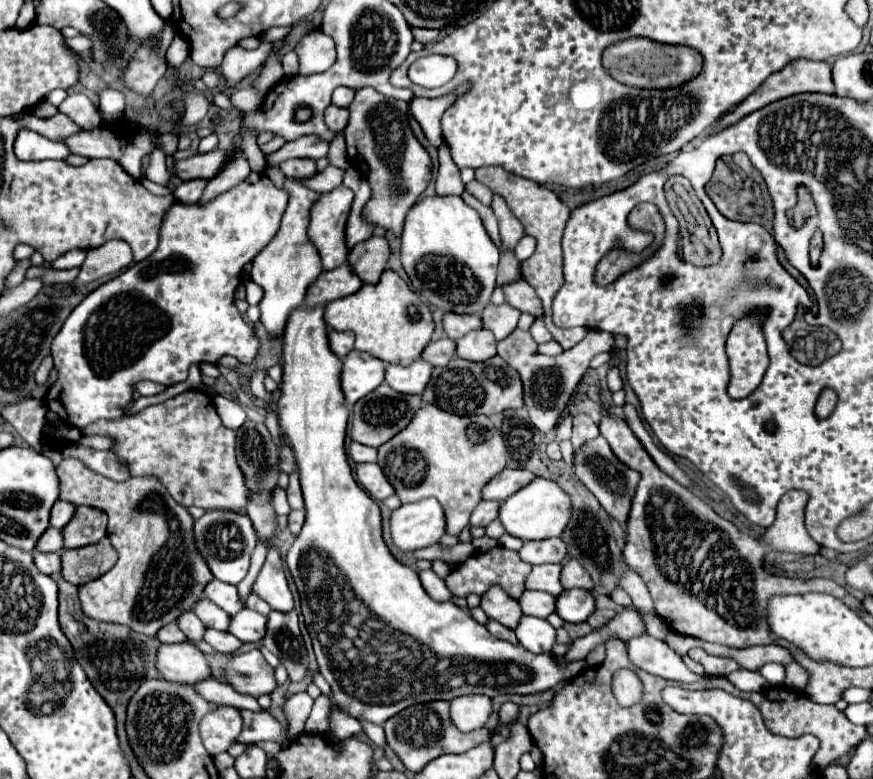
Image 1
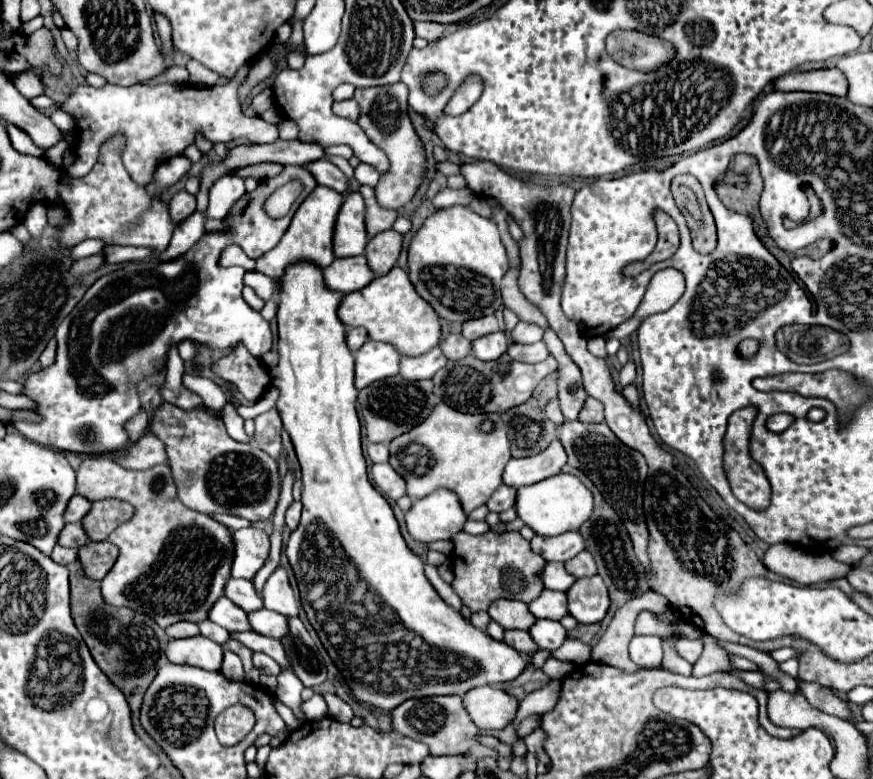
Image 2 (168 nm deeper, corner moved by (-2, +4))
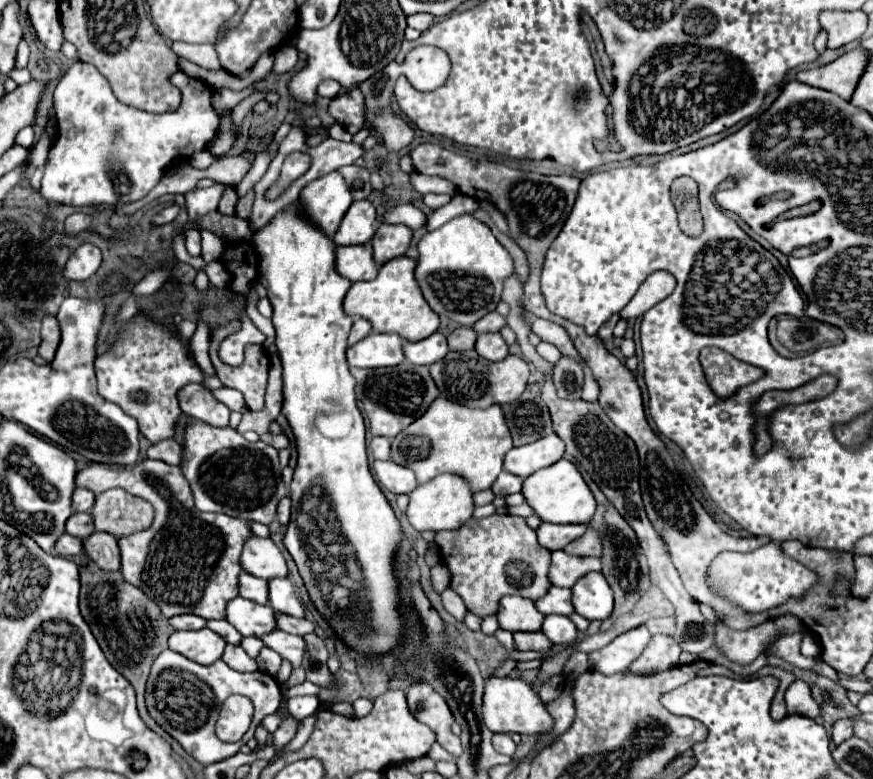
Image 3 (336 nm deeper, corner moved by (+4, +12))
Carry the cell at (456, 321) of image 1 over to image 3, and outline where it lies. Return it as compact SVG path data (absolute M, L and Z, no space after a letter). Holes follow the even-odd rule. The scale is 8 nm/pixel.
M488 313L486 317L482 317L476 325L474 331L478 333L498 333L502 327L506 327L506 319L500 313Z

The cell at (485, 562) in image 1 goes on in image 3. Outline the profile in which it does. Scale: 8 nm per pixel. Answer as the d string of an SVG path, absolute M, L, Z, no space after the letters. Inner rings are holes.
M494 513L484 519L472 517L456 531L438 531L434 543L440 549L442 561L452 571L452 589L466 601L466 607L480 615L494 615L504 595L518 595L530 601L546 595L550 589L548 567L550 551L542 549L536 531L522 517Z

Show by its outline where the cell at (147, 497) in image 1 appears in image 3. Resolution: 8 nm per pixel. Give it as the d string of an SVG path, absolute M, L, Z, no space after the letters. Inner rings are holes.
M146 459L134 467L110 467L110 465L92 463L90 467L78 473L76 485L92 489L96 495L112 487L122 487L128 493L142 497L154 505L156 517L154 517L152 527L118 539L118 545L122 553L124 579L140 587L146 595L150 595L160 605L162 613L168 619L174 615L182 615L182 613L194 613L204 619L226 619L226 601L230 601L230 597L238 597L238 573L242 573L240 553L242 553L246 539L250 539L252 535L250 523L246 519L198 511L194 507L190 485L186 477L182 477L182 469L176 465L154 461L154 459Z

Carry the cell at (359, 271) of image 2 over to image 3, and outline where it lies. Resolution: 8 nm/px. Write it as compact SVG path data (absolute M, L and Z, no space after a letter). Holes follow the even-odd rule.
M348 245L336 249L338 273L350 281L372 281L376 279L378 265L372 259L372 245Z

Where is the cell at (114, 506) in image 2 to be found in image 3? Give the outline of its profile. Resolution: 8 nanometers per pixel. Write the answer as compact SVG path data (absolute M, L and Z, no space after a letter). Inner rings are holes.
M110 489L96 497L92 515L96 531L124 537L150 527L154 521L154 507L140 497L126 493L124 489Z

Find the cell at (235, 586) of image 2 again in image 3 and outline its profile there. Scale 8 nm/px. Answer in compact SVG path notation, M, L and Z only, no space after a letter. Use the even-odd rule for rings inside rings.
M242 573L240 575L240 595L244 599L266 605L268 603L268 581L252 577L250 573Z

